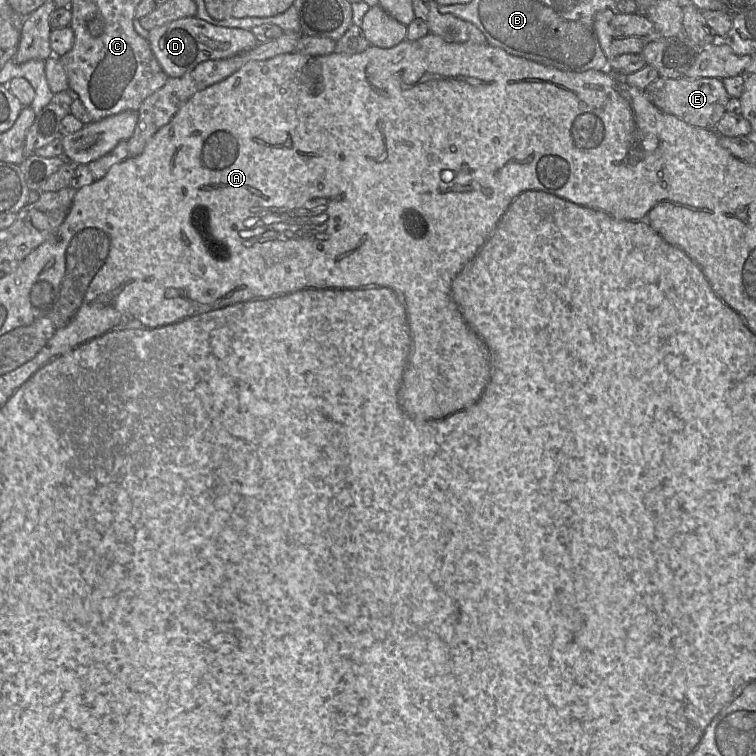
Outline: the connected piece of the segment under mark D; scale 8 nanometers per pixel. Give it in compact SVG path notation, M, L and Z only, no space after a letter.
M184 17L151 29L147 41L168 77L178 78L201 62L233 57L259 43L251 30L215 26L197 17Z

